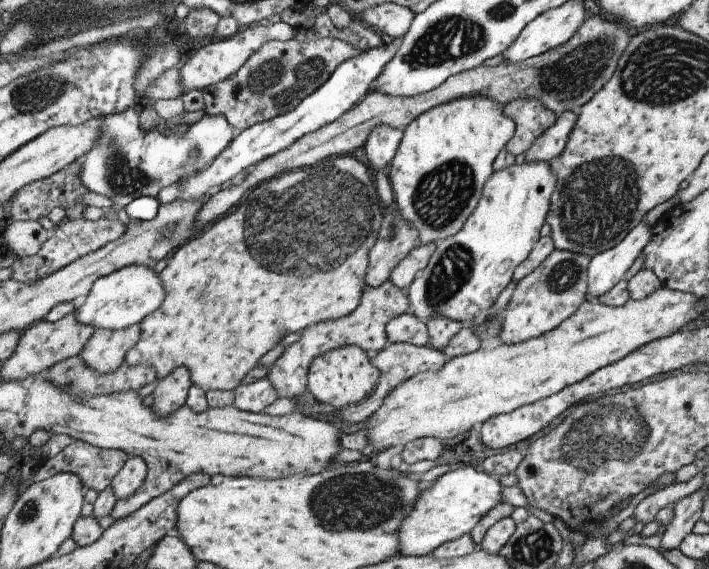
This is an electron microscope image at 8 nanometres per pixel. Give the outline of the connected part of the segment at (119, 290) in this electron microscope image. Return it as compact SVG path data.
M132 264L98 278L92 284L84 304L75 310L76 322L94 326L95 330L120 330L140 323L154 310L158 310L166 298L166 290L162 288L158 276L152 268Z

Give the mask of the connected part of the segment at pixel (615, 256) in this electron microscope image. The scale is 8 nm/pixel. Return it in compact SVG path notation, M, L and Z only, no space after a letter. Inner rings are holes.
M640 222L617 246L591 258L588 264L588 292L584 300L598 301L610 292L650 242L653 226Z

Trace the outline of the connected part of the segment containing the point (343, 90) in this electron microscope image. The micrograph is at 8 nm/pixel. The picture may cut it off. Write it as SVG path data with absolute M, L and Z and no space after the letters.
M402 38L392 40L390 44L383 44L372 50L362 51L358 56L346 60L340 64L334 73L322 84L320 88L308 98L304 98L294 110L286 112L284 115L276 116L272 120L260 122L244 131L237 131L232 143L222 150L214 160L200 172L188 176L184 183L184 190L180 190L176 185L166 186L156 194L159 204L170 204L174 200L200 200L205 202L210 196L222 190L230 183L239 181L249 169L269 158L278 154L282 150L292 146L296 140L306 134L315 132L334 120L344 116L356 104L362 101L369 92L370 84L384 71L386 64L394 58L396 50L400 48Z

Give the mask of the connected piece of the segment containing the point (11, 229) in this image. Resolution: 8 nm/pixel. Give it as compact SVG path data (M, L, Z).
M8 221L8 226L4 230L5 249L10 249L20 258L30 257L38 254L42 244L44 244L48 235L42 225L37 221Z

